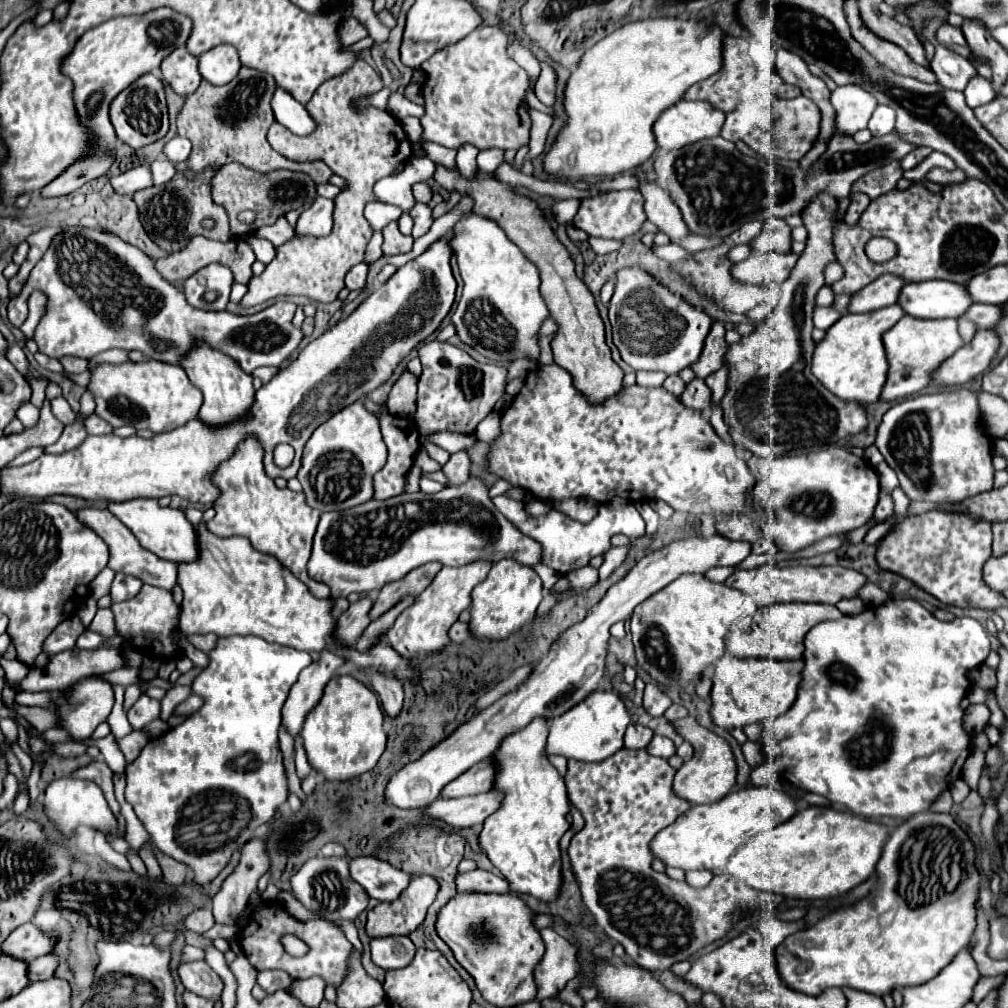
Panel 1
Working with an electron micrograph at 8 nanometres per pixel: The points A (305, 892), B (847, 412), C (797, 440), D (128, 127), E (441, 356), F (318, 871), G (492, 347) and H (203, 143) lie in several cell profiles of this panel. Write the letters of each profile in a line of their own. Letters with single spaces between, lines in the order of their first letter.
A F
B C
D
E
G
H

